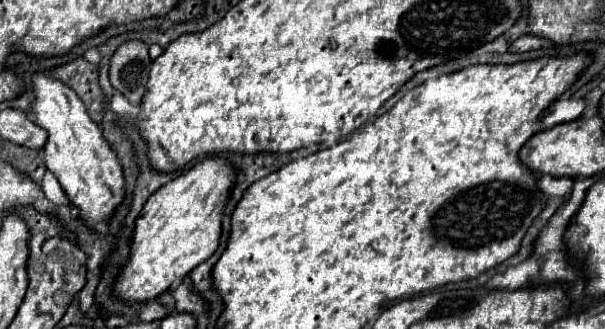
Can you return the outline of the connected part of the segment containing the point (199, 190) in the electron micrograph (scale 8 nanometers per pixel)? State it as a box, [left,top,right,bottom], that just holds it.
[114,158,238,302]

